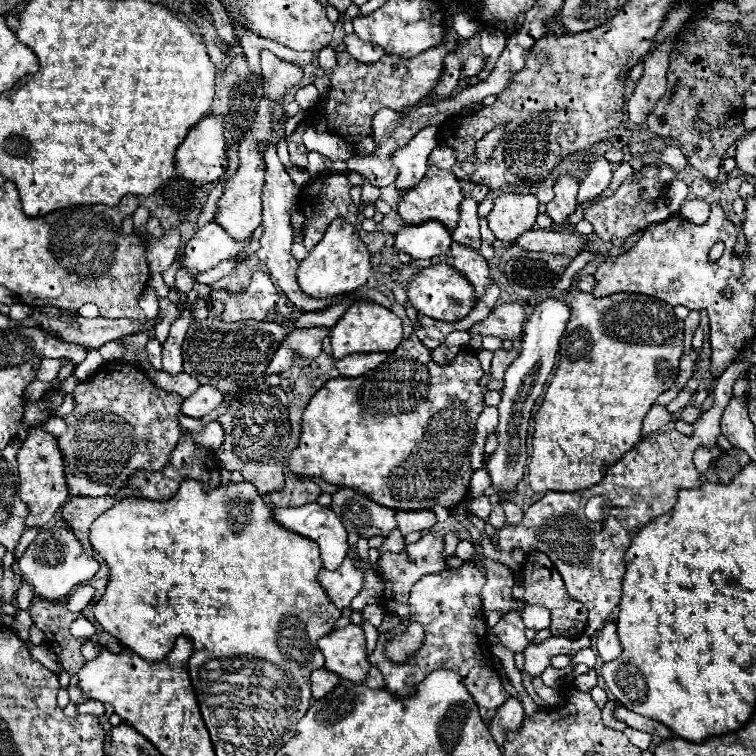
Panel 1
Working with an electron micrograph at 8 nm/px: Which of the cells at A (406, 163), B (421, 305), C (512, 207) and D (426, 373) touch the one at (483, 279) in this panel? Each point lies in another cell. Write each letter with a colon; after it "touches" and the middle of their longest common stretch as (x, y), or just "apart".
A: apart
B: touches (467, 281)
C: apart
D: apart

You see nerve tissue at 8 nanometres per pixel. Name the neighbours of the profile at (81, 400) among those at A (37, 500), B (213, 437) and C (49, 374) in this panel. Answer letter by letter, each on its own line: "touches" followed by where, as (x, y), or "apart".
A: touches (63, 466)
B: touches (178, 420)
C: apart

